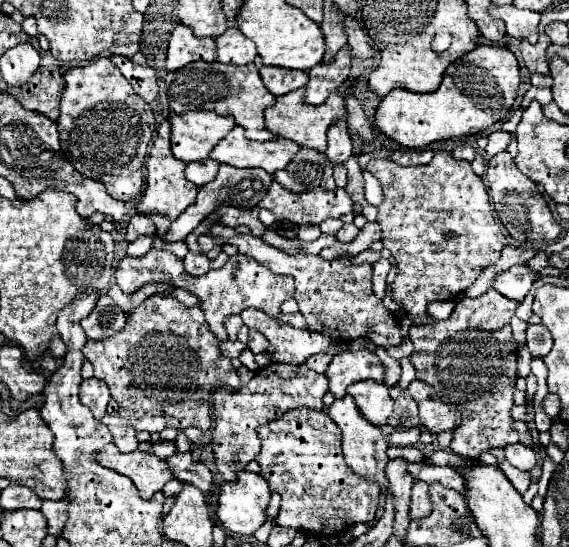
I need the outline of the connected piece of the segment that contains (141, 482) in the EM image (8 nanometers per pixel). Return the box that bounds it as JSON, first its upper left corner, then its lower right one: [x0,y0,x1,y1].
[97,444,173,500]

